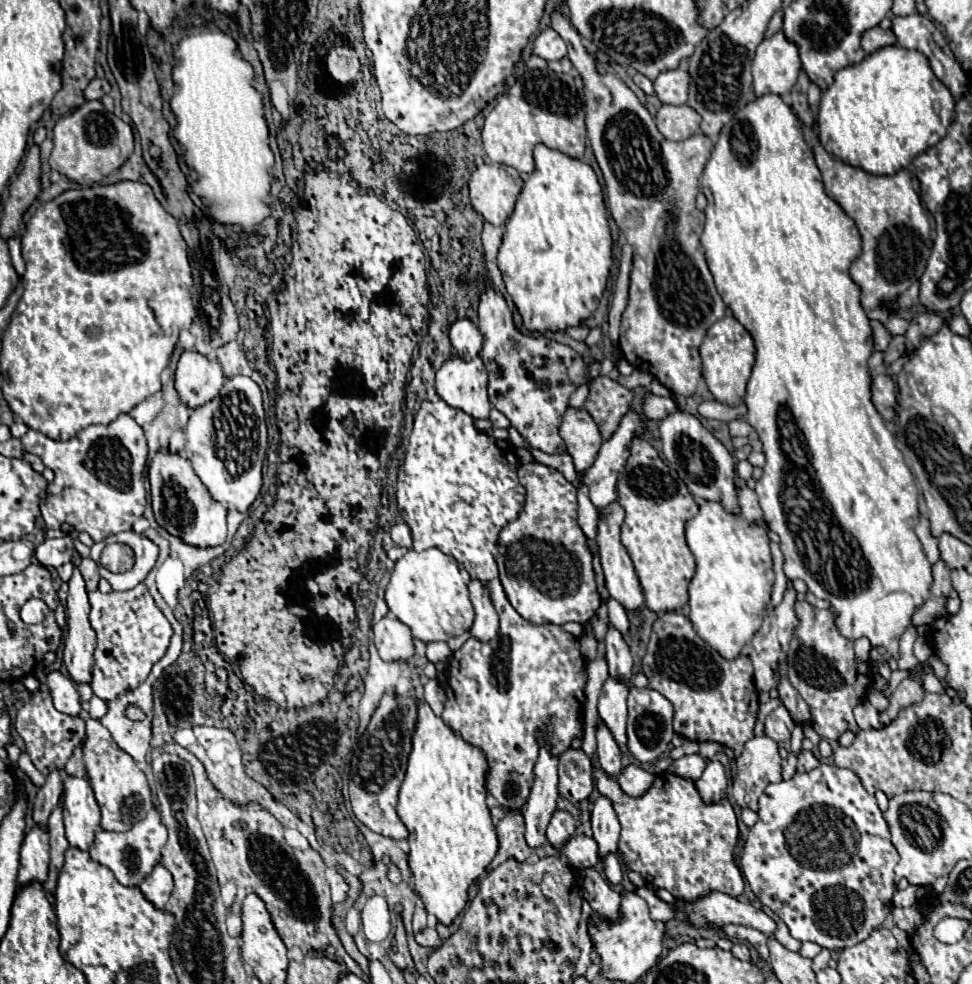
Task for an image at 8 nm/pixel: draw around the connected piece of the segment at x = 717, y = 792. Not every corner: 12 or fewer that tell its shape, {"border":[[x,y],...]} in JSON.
{"border":[[708,761],[696,789],[706,803],[726,795],[726,771]]}

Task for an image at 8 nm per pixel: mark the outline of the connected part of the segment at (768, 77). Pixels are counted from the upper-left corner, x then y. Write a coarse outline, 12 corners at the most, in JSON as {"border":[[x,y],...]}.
{"border":[[782,31],[752,61],[754,93],[784,95],[802,63]]}

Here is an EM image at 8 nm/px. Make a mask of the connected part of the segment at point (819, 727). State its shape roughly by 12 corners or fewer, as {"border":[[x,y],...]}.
{"border":[[796,603],[788,681],[822,739],[858,729],[872,671],[832,609]]}

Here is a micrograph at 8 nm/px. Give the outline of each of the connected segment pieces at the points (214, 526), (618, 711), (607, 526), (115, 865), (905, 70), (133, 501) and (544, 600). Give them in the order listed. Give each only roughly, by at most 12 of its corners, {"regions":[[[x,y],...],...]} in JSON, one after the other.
{"regions":[[[186,457],[150,463],[160,527],[196,547],[226,541],[226,507]],[[608,681],[598,699],[598,713],[620,751],[626,745],[628,685]],[[624,509],[600,513],[598,545],[612,599],[640,615],[644,593],[620,543]],[[156,807],[128,831],[96,831],[90,857],[122,885],[160,861],[166,827]],[[912,49],[834,75],[818,133],[874,175],[908,167],[956,99]],[[128,415],[70,441],[20,439],[54,481],[48,529],[94,541],[146,507],[146,437]],[[518,467],[526,505],[500,531],[510,605],[534,625],[600,607],[576,487]]]}

